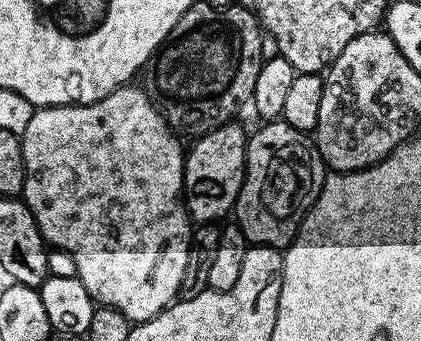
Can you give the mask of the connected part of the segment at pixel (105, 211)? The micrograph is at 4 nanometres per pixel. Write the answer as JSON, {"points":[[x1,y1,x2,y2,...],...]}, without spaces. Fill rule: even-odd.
{"points":[[133,85,120,86,118,90,113,90,99,101,88,102,85,106,42,106,34,109,31,124,27,124,25,133,21,135,21,147,25,165,23,201,35,216,37,227,41,229,41,235,45,237,46,243,50,247,58,246,63,253,69,254,74,268,77,269,74,270,75,276,83,284,83,288,87,288,97,306,115,308,123,312,123,316,127,316,131,324,136,324,159,316,159,312,163,312,178,301,183,284,183,272,187,272,189,263,191,219,183,201,186,151,183,146,181,150,182,139,166,124,154,99,150,98,140,85,137,85,138,87]]}

